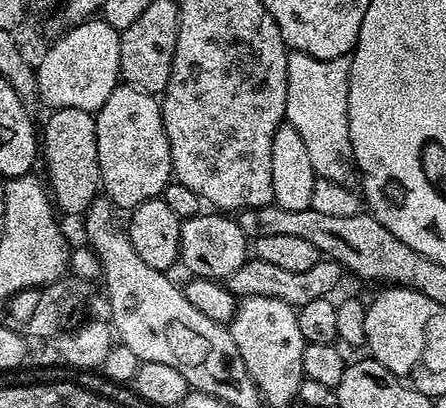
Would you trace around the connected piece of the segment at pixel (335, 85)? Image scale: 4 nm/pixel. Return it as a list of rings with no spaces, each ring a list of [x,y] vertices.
[[[291,52],[288,56],[288,99],[285,120],[304,139],[312,167],[318,177],[332,179],[340,187],[357,190],[360,185],[358,165],[352,151],[352,135],[348,131],[349,56],[316,59],[307,53]]]

